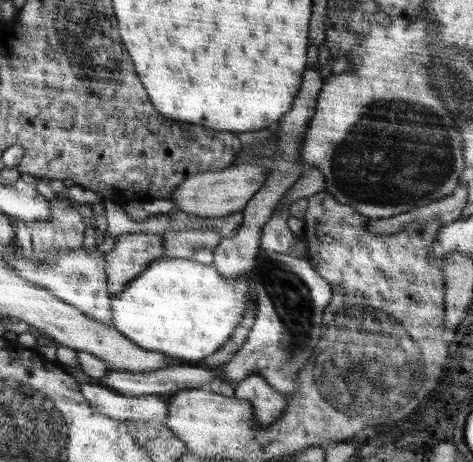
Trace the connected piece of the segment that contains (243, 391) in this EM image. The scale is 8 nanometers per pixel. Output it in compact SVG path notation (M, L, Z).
M259 374L247 375L236 383L234 395L252 404L253 420L257 421L261 428L266 428L278 420L287 407L285 398Z

